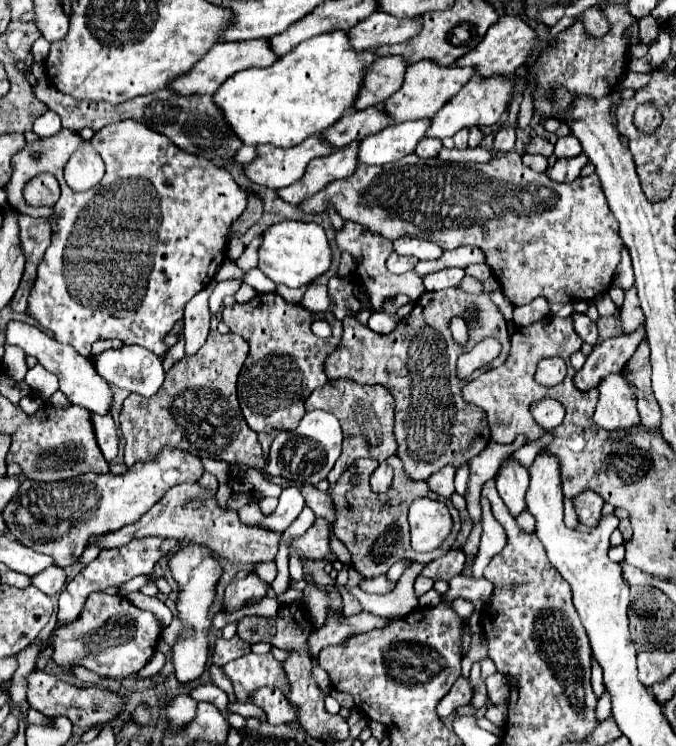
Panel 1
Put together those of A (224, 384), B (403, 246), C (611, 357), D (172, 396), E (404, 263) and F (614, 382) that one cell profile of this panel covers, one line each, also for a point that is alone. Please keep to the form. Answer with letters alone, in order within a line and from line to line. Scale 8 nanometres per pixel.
A D
B
C
E
F

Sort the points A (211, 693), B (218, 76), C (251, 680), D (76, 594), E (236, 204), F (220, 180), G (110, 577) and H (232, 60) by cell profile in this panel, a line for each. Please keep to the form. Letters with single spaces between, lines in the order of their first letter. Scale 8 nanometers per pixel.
A
B H
C
D G
E F

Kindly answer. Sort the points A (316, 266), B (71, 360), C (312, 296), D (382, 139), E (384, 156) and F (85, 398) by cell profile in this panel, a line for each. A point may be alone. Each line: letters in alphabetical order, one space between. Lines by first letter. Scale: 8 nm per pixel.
A
B F
C
D E

